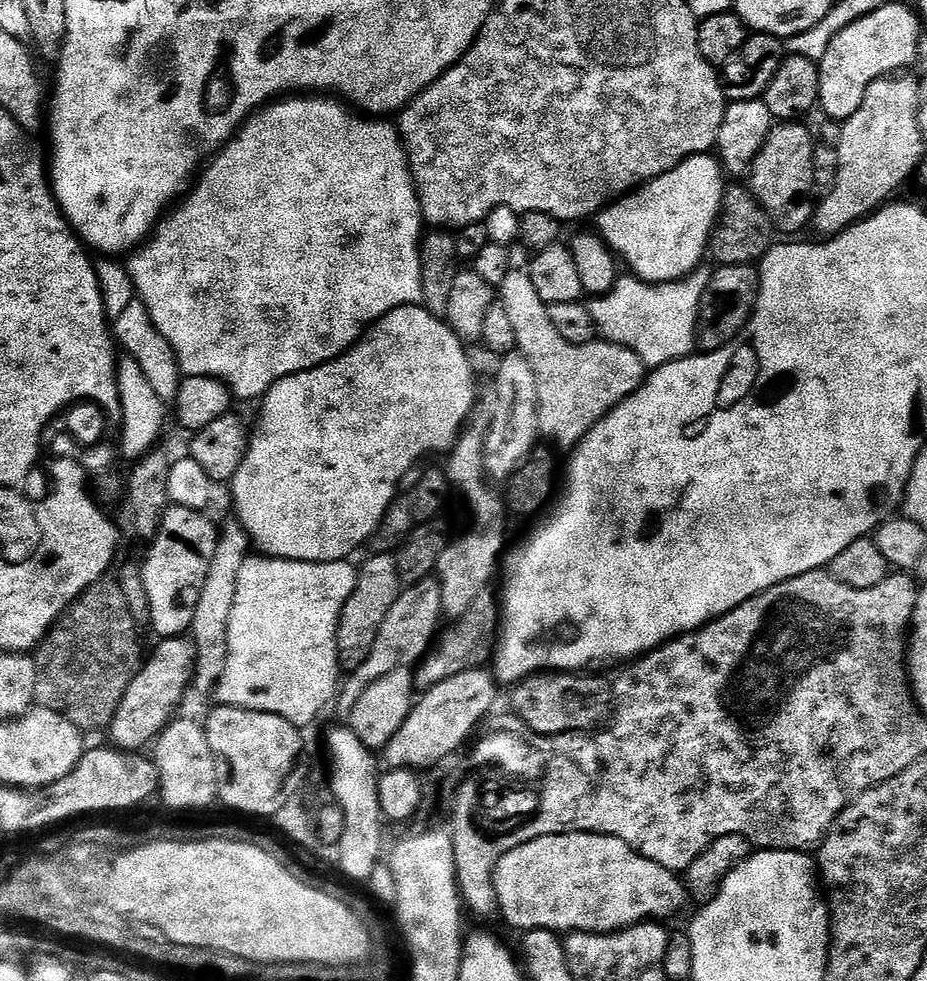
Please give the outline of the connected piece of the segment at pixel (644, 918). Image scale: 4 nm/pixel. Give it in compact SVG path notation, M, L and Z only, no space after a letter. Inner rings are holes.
M567 832L561 836L547 836L526 842L510 854L506 854L498 862L496 873L494 874L494 886L496 887L496 903L499 911L504 912L504 920L514 927L520 928L524 932L533 932L539 928L545 928L557 934L571 934L573 932L621 932L623 928L629 928L635 924L646 924L649 922L668 922L671 916L676 916L683 910L684 904L689 903L688 890L684 886L684 881L677 873L672 872L666 866L658 866L650 858L646 858L641 852L636 852L626 842L618 838L610 838L602 834L590 834L589 832Z

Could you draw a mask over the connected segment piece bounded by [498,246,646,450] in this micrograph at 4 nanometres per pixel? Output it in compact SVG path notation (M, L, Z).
M516 246L511 249L511 254L516 266L510 269L506 282L500 285L498 300L504 305L506 315L514 326L517 349L536 379L540 436L553 440L548 442L557 449L571 450L598 421L610 414L610 410L617 408L644 385L646 369L642 358L621 344L609 344L603 338L597 338L590 344L566 342L562 334L554 330L548 317L548 305L538 298L534 282L530 282L530 274L524 267L529 263L529 253Z

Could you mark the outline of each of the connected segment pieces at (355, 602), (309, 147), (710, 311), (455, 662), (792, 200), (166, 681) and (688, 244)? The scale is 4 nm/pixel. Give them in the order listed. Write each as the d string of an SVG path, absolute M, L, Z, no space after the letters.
M372 554L369 557L364 565L359 565L354 594L350 594L342 610L336 635L340 663L348 670L362 666L362 662L366 662L370 646L382 626L382 621L385 620L386 614L390 614L390 606L398 602L402 591L395 555Z
M292 94L287 98L280 98L273 103L265 104L260 111L248 117L241 124L239 132L219 152L211 157L210 163L199 173L198 179L191 185L190 194L185 195L156 225L152 235L127 257L128 276L132 279L132 285L136 287L137 297L144 303L144 308L148 312L148 317L152 319L152 325L155 326L157 334L166 341L176 356L176 365L180 367L184 376L205 376L206 378L221 380L237 401L259 401L282 378L290 378L294 374L302 374L306 370L317 368L326 362L336 360L343 352L348 351L376 321L383 318L386 314L390 314L390 310L398 310L402 306L419 305L421 303L422 266L420 265L420 241L426 228L426 221L424 215L420 213L420 200L416 197L416 185L412 183L412 170L408 167L408 153L404 150L404 142L400 138L399 127L395 123L388 123L392 122L384 118L365 118L363 115L353 111L347 103L341 102L336 98L329 98L324 94Z
M725 264L717 267L708 277L696 319L696 346L701 353L717 352L748 325L760 298L760 278L750 264Z
M491 591L478 594L466 610L466 614L455 617L448 629L437 635L423 660L414 668L414 684L417 689L427 690L454 678L454 674L466 674L475 668L484 668L493 659L494 645L498 639L498 625L502 619L502 608L492 597Z
M804 122L777 123L750 169L750 191L779 231L781 228L784 232L800 232L814 220L812 188L816 184L814 154L818 144L813 129L811 132L806 125Z
M164 638L152 657L140 665L140 672L130 682L110 725L111 743L122 752L139 753L151 745L177 715L176 707L184 700L184 691L194 680L196 650L184 638Z
M705 154L703 156L691 156L686 158L674 170L664 172L658 178L654 178L648 184L641 184L635 192L629 192L627 196L620 197L614 204L608 205L603 212L595 217L596 223L595 231L598 233L601 240L612 250L613 253L621 261L628 263L627 271L635 276L637 280L643 280L646 284L670 284L674 280L683 280L688 275L690 270L696 270L701 267L700 264L700 247L705 247L706 244L706 228L704 232L704 216L712 216L711 218L719 217L720 209L724 204L724 193L726 191L726 173L717 157L712 154Z

